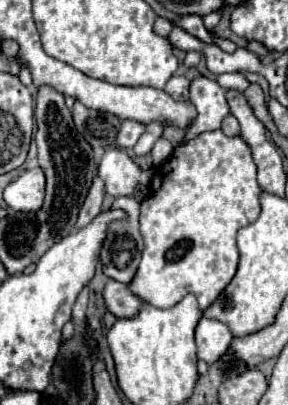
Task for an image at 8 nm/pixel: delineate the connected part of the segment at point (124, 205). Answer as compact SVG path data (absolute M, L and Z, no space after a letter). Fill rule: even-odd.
M117 197L111 209L127 213L125 219L115 219L107 227L107 235L101 249L103 273L119 283L129 283L137 271L143 237L139 233L139 201L133 197Z

